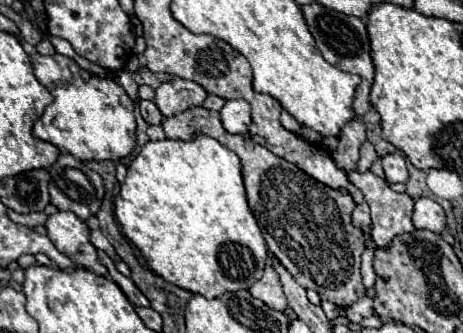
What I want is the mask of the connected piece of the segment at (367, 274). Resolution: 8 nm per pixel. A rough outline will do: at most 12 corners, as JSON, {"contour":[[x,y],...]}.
{"contour":[[367,245],[361,263],[363,285],[375,281],[375,249]]}

